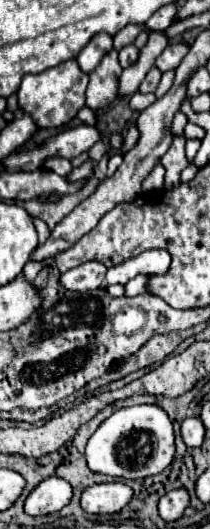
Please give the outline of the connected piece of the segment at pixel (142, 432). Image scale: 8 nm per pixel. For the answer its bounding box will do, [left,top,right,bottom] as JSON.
[86,404,174,478]

